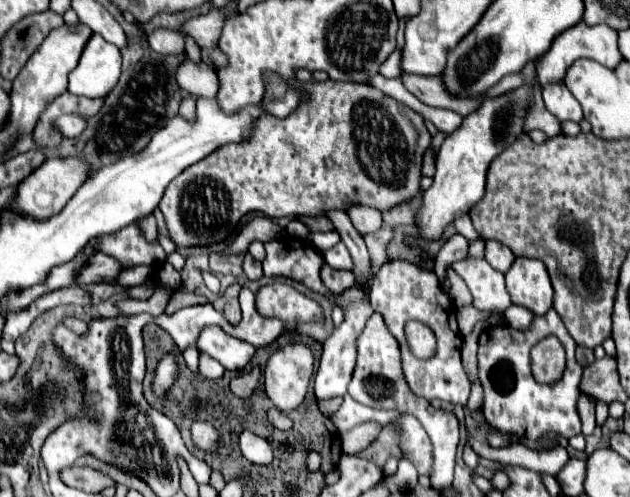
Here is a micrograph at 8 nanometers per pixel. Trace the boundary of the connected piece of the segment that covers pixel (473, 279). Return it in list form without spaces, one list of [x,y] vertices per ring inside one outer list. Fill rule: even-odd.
[[[485,259],[457,261],[451,265],[473,293],[473,305],[481,311],[505,313],[513,303],[505,289],[505,277]]]

